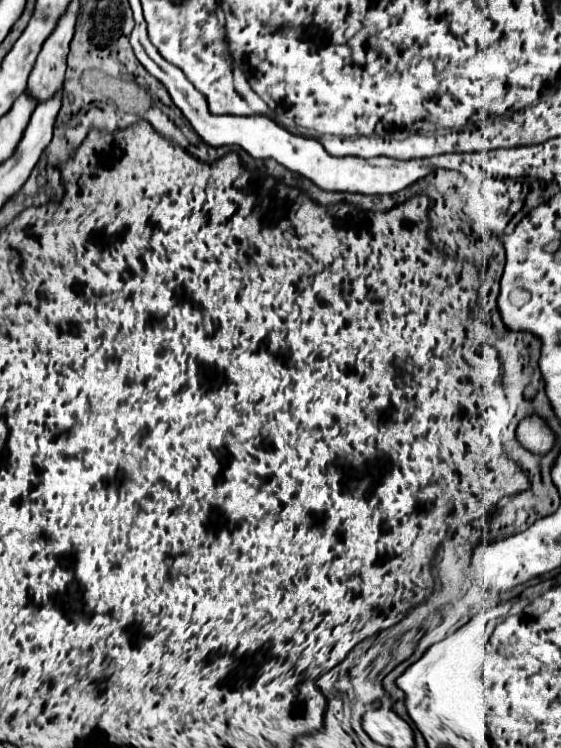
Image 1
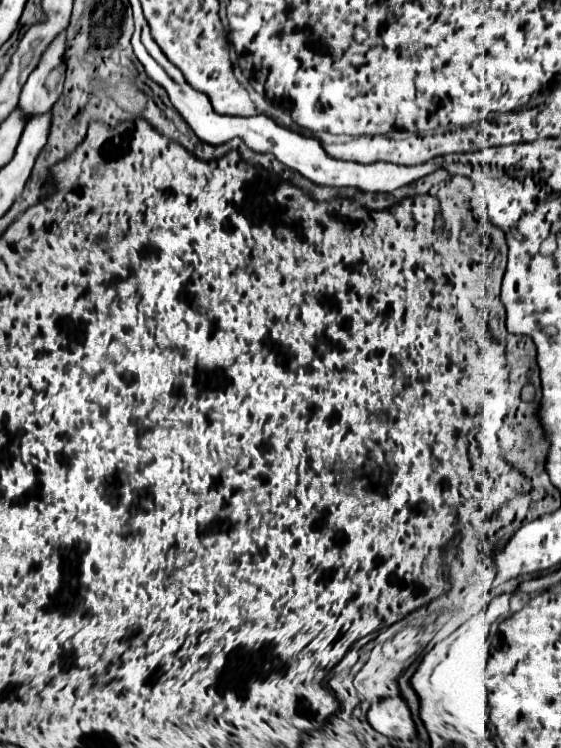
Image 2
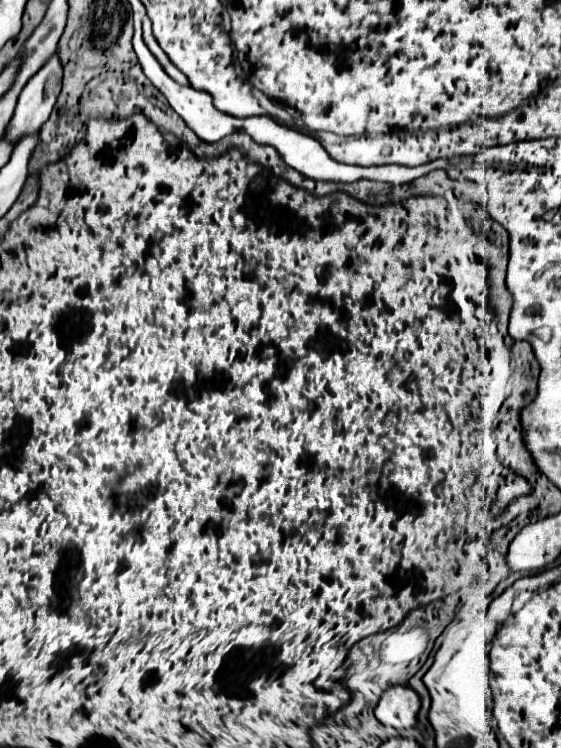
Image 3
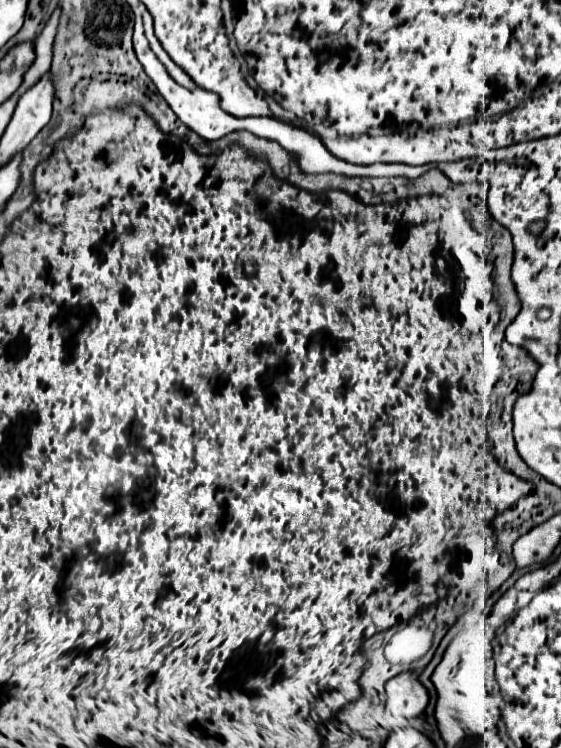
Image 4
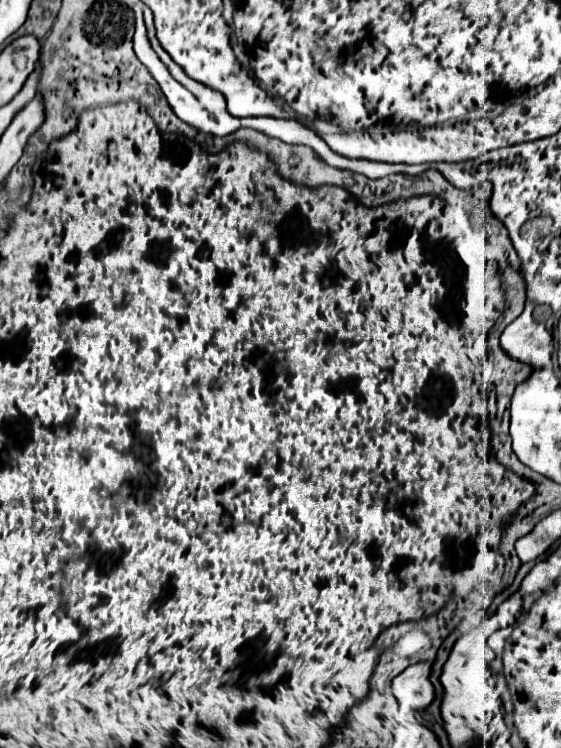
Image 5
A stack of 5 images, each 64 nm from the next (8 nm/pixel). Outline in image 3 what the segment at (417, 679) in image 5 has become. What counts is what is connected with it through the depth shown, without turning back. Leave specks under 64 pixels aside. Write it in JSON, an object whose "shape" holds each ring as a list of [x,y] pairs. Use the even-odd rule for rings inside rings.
{"shape":[[[392,686],[382,694],[378,706],[374,708],[374,716],[380,724],[402,732],[416,724],[418,708],[420,700],[408,686]]]}

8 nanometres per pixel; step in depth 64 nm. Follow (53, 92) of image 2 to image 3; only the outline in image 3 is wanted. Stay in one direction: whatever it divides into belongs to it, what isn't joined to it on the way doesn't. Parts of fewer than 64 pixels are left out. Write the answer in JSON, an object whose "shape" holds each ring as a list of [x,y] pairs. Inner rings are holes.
{"shape":[[[58,54],[28,80],[20,92],[16,112],[8,124],[8,136],[18,142],[22,136],[36,132],[50,116],[62,90],[62,64]]]}

